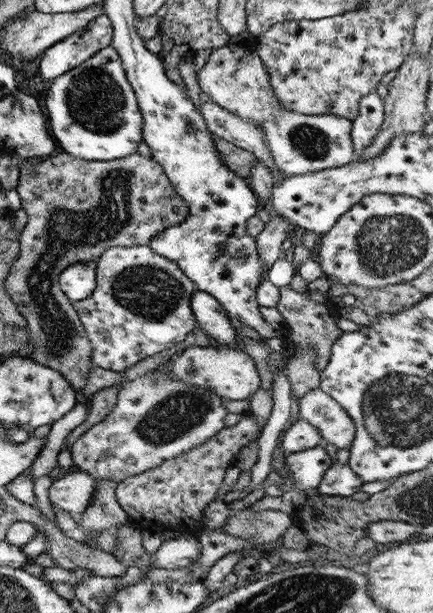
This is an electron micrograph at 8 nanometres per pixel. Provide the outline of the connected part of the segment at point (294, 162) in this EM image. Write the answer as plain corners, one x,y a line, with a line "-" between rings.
252,36
248,44
226,44
213,49
197,73
201,92
217,107
259,124
265,147
274,157
272,160
278,170
287,176
313,173
353,161
352,121
335,115
303,116
283,108
269,86
269,76
254,47
255,37

